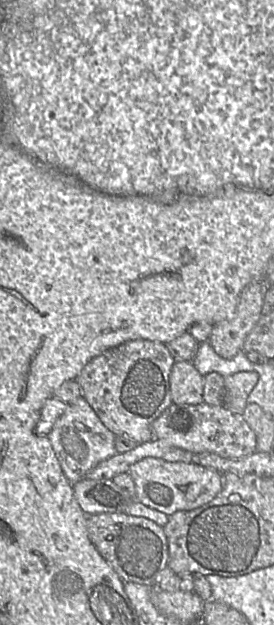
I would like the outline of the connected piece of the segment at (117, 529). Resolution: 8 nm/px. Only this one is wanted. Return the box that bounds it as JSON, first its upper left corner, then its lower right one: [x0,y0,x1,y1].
[86,513,168,586]

